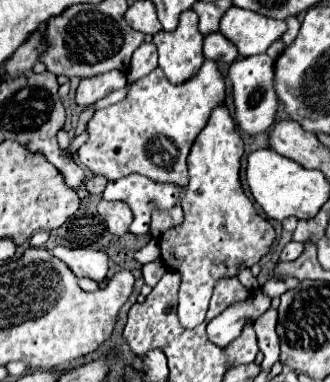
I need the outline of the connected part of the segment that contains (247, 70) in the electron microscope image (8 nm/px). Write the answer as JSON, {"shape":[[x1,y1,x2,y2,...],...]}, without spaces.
{"shape":[[268,54,238,58,228,68,228,78,234,86,236,122,238,122,238,128,246,134,260,134,260,132,268,130,274,122,278,100,276,100,276,92,272,88,272,68,274,68,274,60]]}

